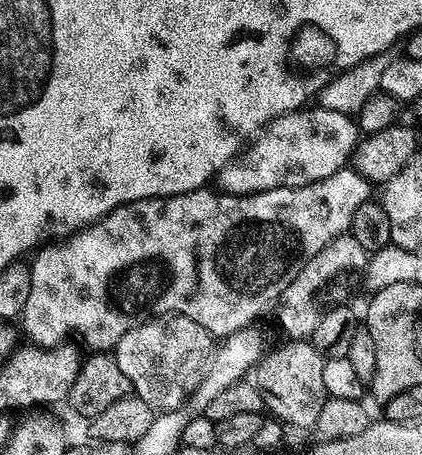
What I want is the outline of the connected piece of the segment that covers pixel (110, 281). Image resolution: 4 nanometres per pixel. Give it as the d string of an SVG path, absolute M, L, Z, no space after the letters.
M350 166L342 167L333 177L325 177L325 181L313 181L304 187L274 187L268 191L258 191L252 195L228 195L218 190L200 189L181 193L180 195L166 195L165 197L153 197L142 199L121 205L113 209L105 217L101 217L95 223L82 227L75 235L69 235L58 245L47 245L34 252L29 263L31 280L29 281L29 298L25 300L25 309L21 316L21 331L24 336L32 339L30 342L39 349L55 349L66 344L70 335L76 335L91 353L107 353L140 323L139 311L144 311L147 317L166 317L168 315L184 315L189 321L197 321L203 331L209 332L213 337L226 337L238 331L252 326L258 315L263 315L267 310L272 310L273 305L278 304L281 293L305 269L307 262L319 253L338 235L348 234L351 230L353 213L361 209L372 198L373 184L360 171Z

